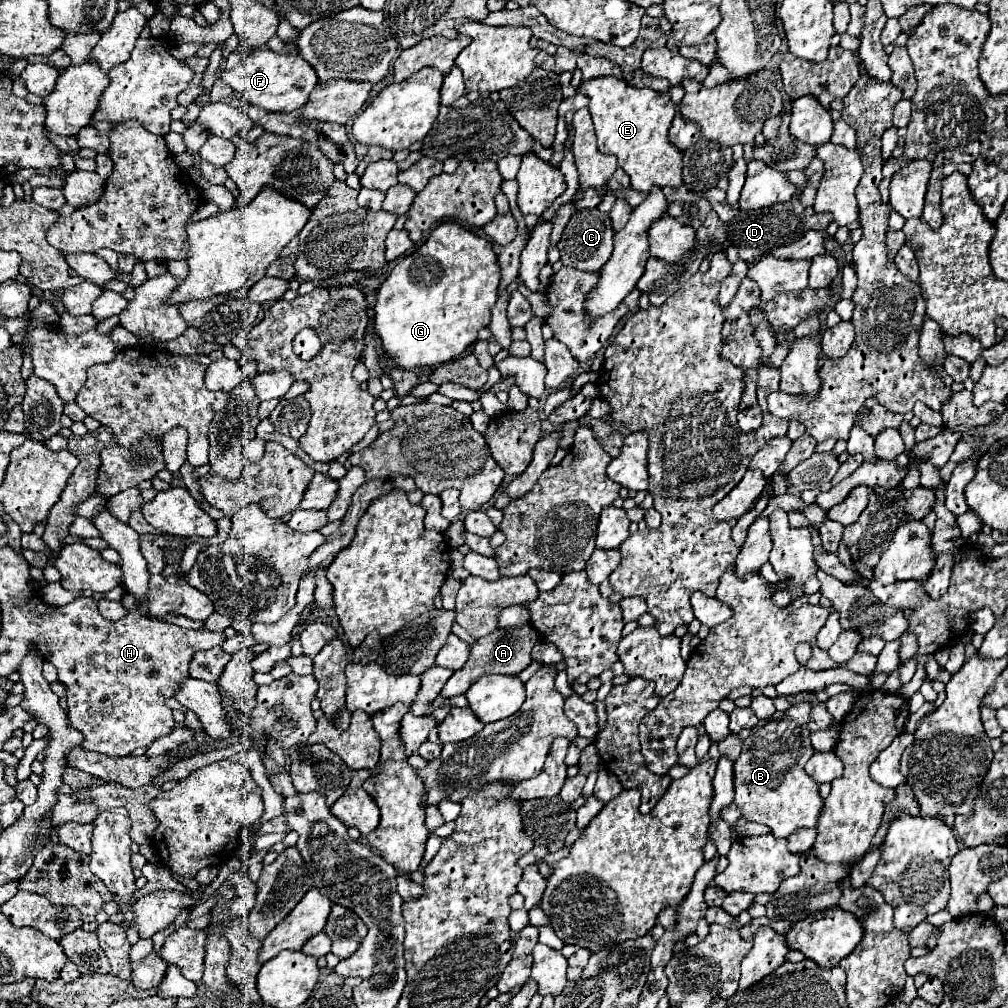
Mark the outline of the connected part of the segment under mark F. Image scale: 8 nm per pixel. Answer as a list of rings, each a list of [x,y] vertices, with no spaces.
[[[270,48],[252,50],[238,66],[234,66],[232,70],[224,70],[220,74],[220,78],[232,90],[240,92],[248,102],[252,102],[254,106],[264,108],[268,112],[292,112],[292,110],[302,108],[308,94],[312,92],[312,88],[318,82],[314,68],[304,58],[276,54]]]

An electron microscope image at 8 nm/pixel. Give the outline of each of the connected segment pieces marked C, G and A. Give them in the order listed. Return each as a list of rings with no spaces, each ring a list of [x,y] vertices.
[[[598,208],[576,210],[572,214],[570,222],[566,224],[564,234],[558,242],[562,264],[568,268],[576,268],[576,270],[598,272],[612,256],[612,236],[614,236],[614,228],[612,228],[612,222],[606,212],[602,212]]]
[[[442,222],[418,250],[406,258],[398,258],[384,284],[378,288],[374,306],[374,334],[380,338],[384,352],[404,370],[450,362],[476,340],[480,328],[490,324],[490,310],[498,300],[498,282],[500,268],[492,244],[468,232],[460,224]]]
[[[524,626],[520,630],[494,630],[492,634],[476,640],[470,648],[470,658],[466,662],[464,668],[456,670],[450,680],[446,682],[446,686],[442,688],[442,696],[444,698],[452,698],[452,696],[458,696],[458,694],[466,694],[466,690],[482,676],[482,674],[510,674],[510,676],[516,676],[520,674],[530,662],[532,662],[532,646],[538,642],[538,634],[534,632],[532,626]]]

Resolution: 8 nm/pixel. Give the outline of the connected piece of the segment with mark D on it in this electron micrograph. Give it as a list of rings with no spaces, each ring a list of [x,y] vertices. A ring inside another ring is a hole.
[[[794,196],[790,198],[790,202],[774,204],[762,210],[754,210],[754,212],[744,210],[734,220],[726,222],[726,228],[730,234],[730,244],[738,248],[738,256],[746,264],[754,264],[754,260],[760,260],[762,254],[768,254],[778,246],[798,242],[798,238],[802,238],[808,230],[826,230],[830,222],[832,222],[830,214],[818,214],[812,208],[804,208],[800,200]]]

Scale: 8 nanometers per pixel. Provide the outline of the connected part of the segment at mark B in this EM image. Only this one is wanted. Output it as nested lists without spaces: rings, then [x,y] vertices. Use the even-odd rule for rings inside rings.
[[[798,702],[782,716],[776,712],[770,720],[762,720],[762,724],[750,728],[750,736],[734,760],[734,804],[746,820],[766,824],[776,838],[788,838],[802,826],[816,826],[824,806],[818,784],[804,772],[804,764],[814,754],[806,728],[810,710],[810,702]]]

